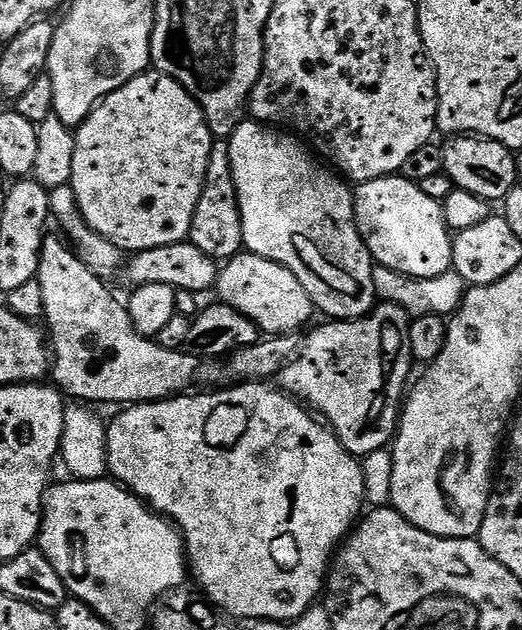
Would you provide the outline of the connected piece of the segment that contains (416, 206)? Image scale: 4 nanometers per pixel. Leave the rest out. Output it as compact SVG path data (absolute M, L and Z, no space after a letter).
M403 174L387 175L374 181L359 184L354 191L356 208L356 228L379 266L409 275L411 279L429 279L453 270L452 241L453 232L449 231L444 220L444 209L439 199L426 197L419 185L405 179Z

